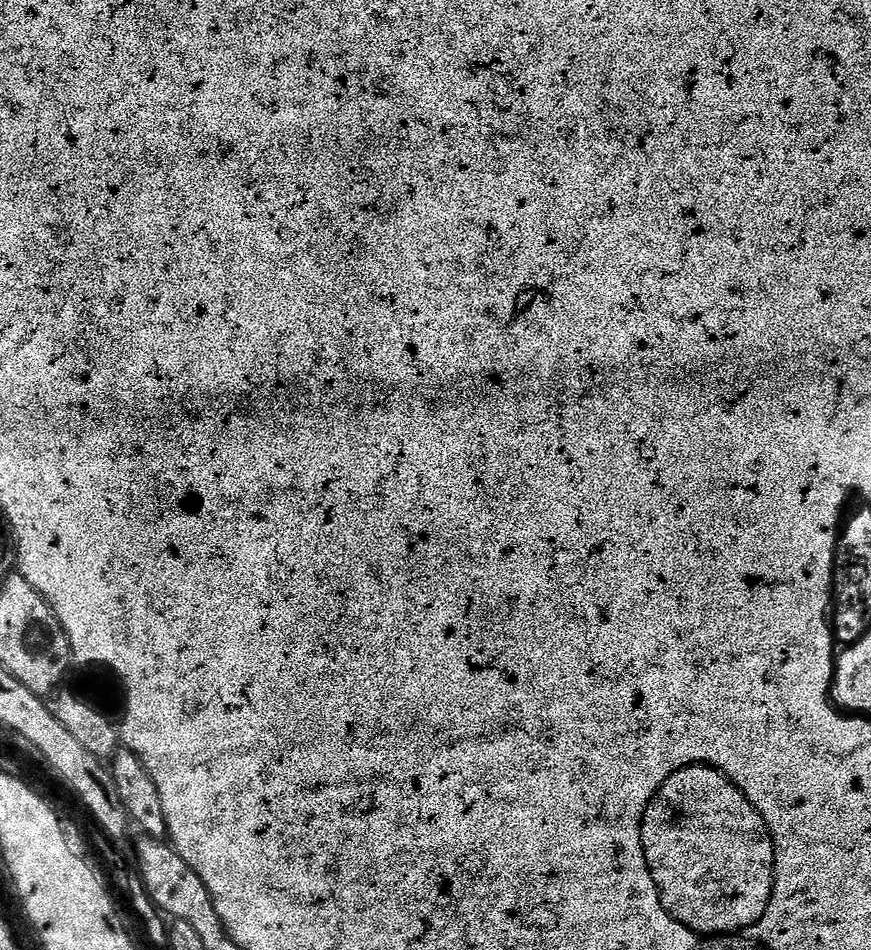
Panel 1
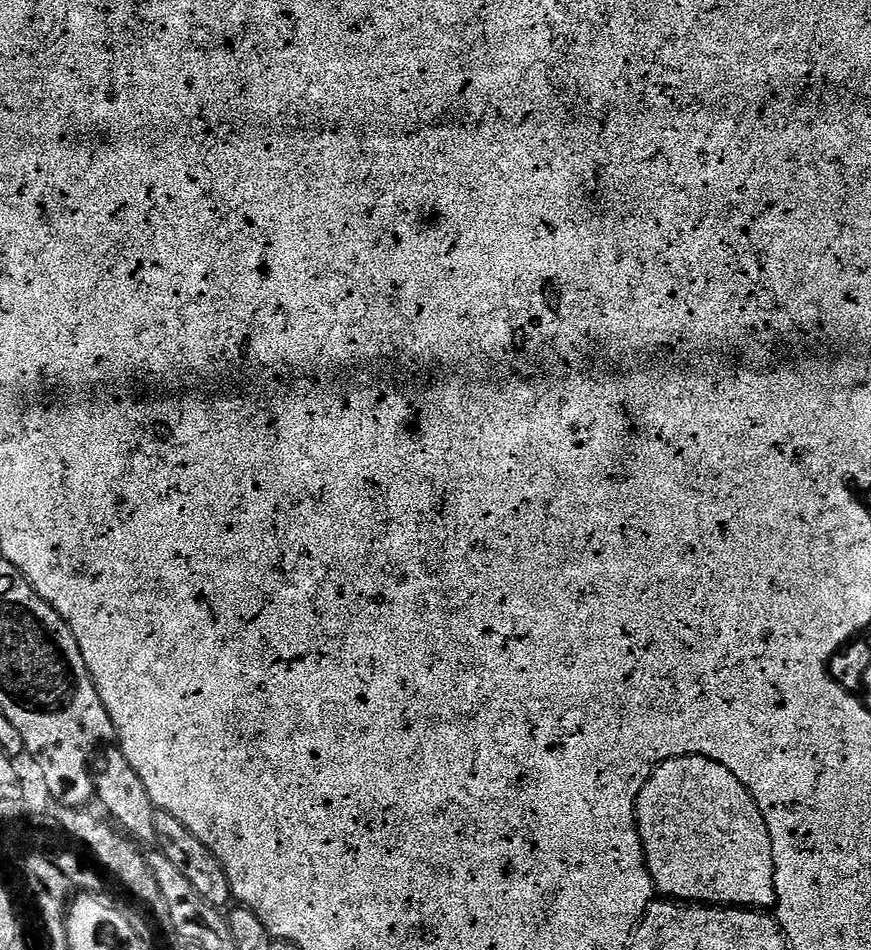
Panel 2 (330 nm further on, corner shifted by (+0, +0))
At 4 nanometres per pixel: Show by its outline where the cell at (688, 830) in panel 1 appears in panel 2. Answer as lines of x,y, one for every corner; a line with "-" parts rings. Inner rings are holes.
679,756
657,765
638,794
636,825
648,872
661,897
757,910
768,910
775,905
774,850
766,818
762,818
762,810
758,810
758,802
754,802
750,790
718,761
705,756

